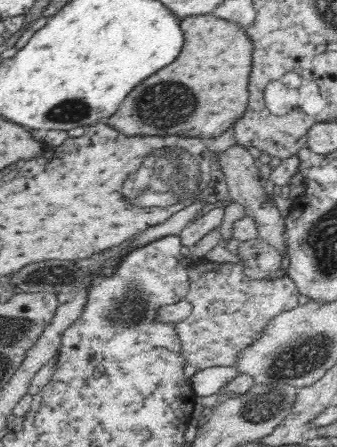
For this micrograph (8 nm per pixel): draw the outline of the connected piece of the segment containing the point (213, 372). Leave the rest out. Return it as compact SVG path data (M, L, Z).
M215 366L197 370L189 378L190 386L198 397L209 397L223 391L224 387L239 374L236 366Z

